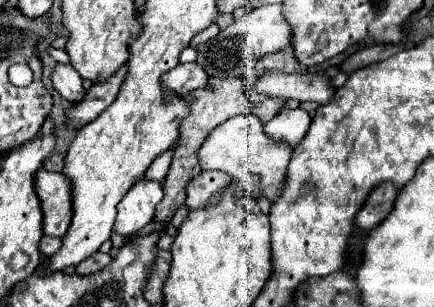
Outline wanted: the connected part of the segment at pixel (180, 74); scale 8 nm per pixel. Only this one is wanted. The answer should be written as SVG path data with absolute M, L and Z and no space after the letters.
M178 64L170 72L162 76L162 90L166 94L178 94L180 98L186 98L192 90L206 88L208 86L208 74L200 68L200 64Z

